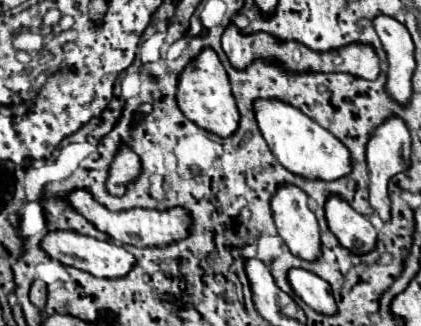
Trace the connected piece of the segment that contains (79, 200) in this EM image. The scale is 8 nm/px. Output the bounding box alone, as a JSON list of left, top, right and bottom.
[69,190,193,248]

